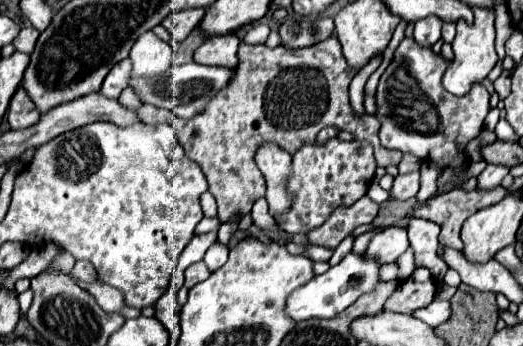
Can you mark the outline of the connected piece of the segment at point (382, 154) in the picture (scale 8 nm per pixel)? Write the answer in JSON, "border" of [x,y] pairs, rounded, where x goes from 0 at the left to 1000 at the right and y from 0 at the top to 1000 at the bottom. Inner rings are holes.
{"border":[[[644,104],[576,145],[541,133],[511,139],[507,127],[476,133],[461,121],[453,168],[457,185],[442,243],[434,243],[434,254],[426,254],[426,266],[419,266],[380,335],[331,347],[319,318],[285,301],[273,301],[262,318],[266,353],[327,353],[354,445],[384,480],[400,526],[400,555],[415,578],[415,630],[423,647],[476,618],[488,578],[507,566],[507,514],[484,462],[503,410],[526,410],[541,434],[564,439],[583,405],[602,405],[610,376],[641,364],[671,382],[683,405],[706,405],[725,480],[763,474],[767,439],[740,434],[725,416],[725,347],[702,329],[679,335],[667,301],[667,243],[675,214],[652,156]],[[533,214],[537,225],[530,225]]]}

